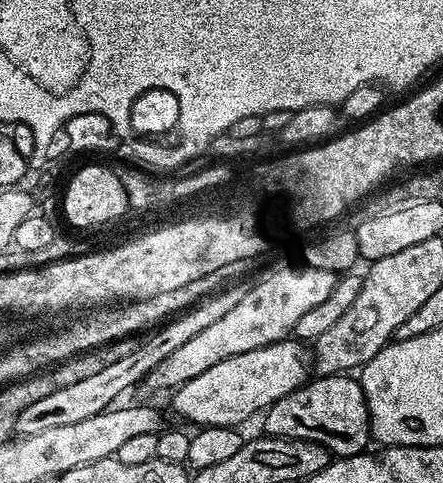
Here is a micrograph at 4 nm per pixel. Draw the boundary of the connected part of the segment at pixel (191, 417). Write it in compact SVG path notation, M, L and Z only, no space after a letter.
M295 339L275 341L273 345L258 347L254 351L246 351L234 355L230 359L222 359L222 363L214 363L202 375L190 379L171 394L172 409L184 421L193 421L196 427L236 427L239 421L259 414L268 409L278 399L290 395L299 385L303 385L310 377L310 353L303 344Z

